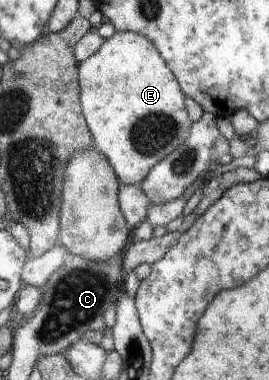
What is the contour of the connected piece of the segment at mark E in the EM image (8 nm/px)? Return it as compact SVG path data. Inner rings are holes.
M136 31L117 32L104 41L102 48L80 62L81 103L94 135L94 146L106 155L121 184L138 185L150 171L186 142L194 124L186 110L186 95L174 71L166 64L154 43Z

